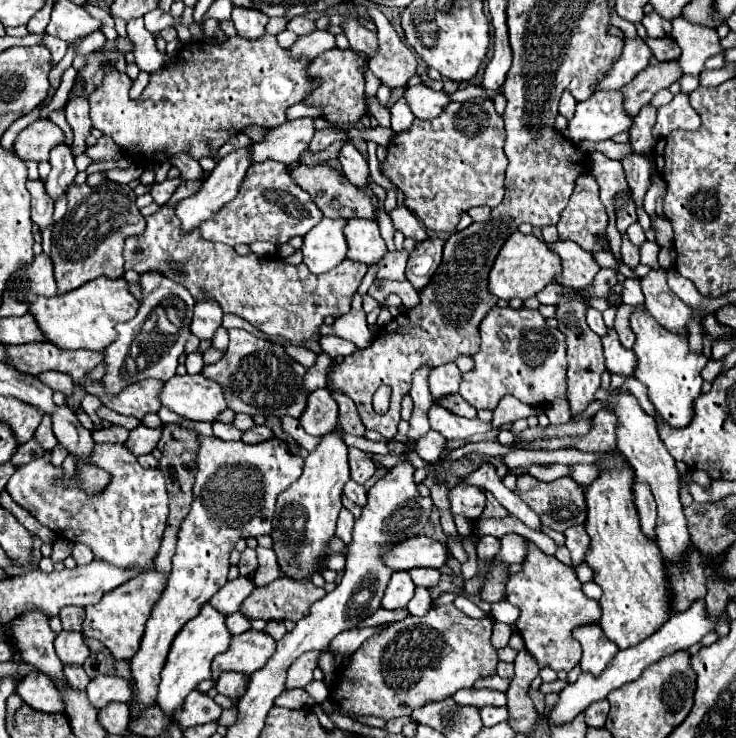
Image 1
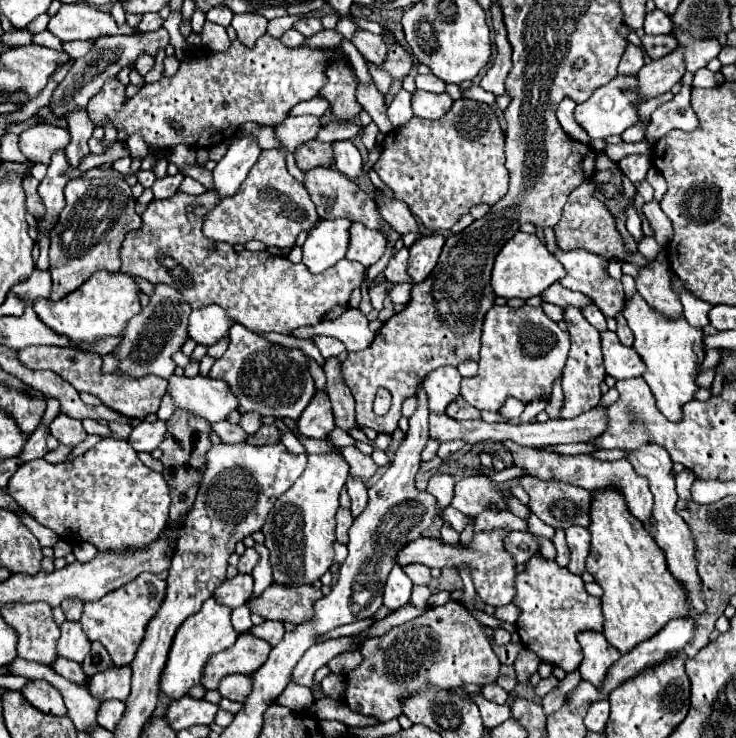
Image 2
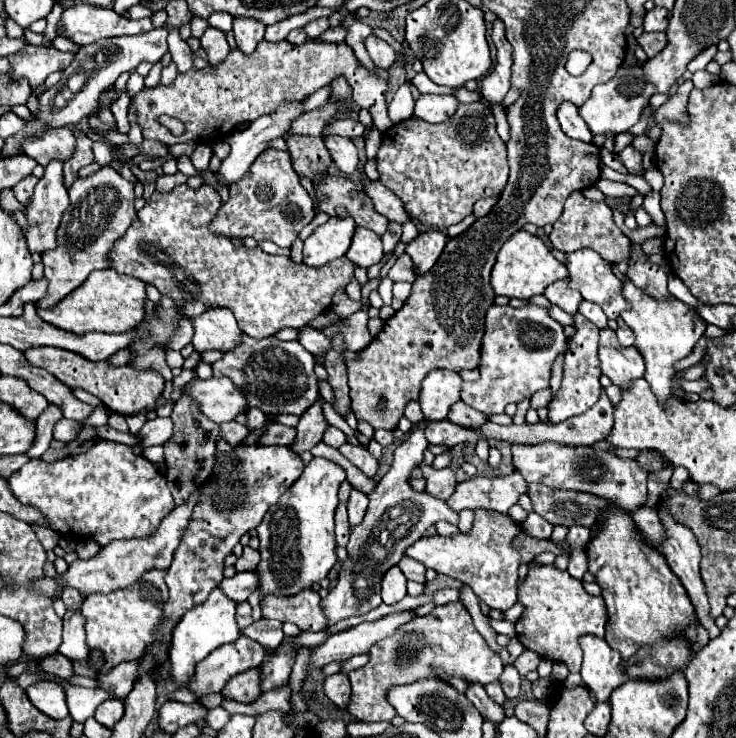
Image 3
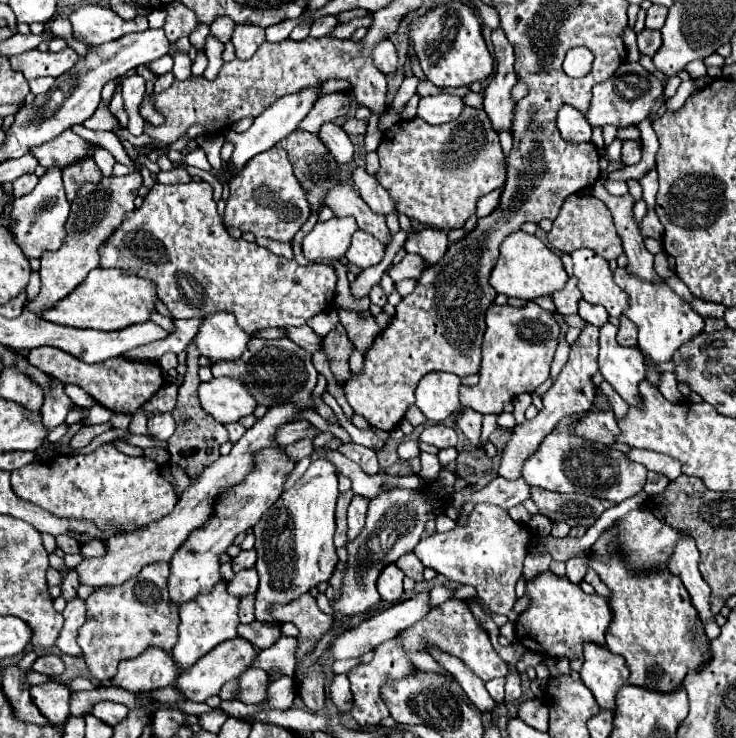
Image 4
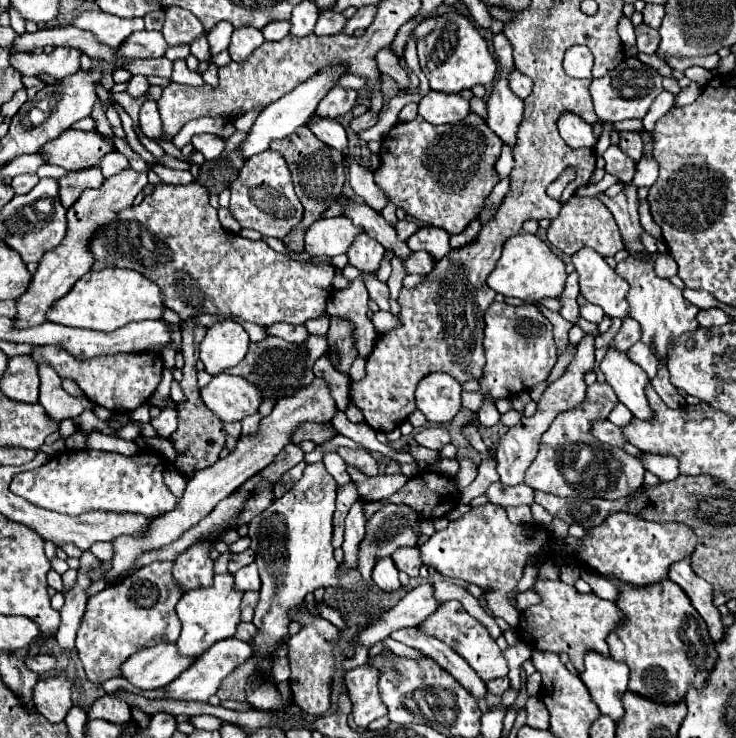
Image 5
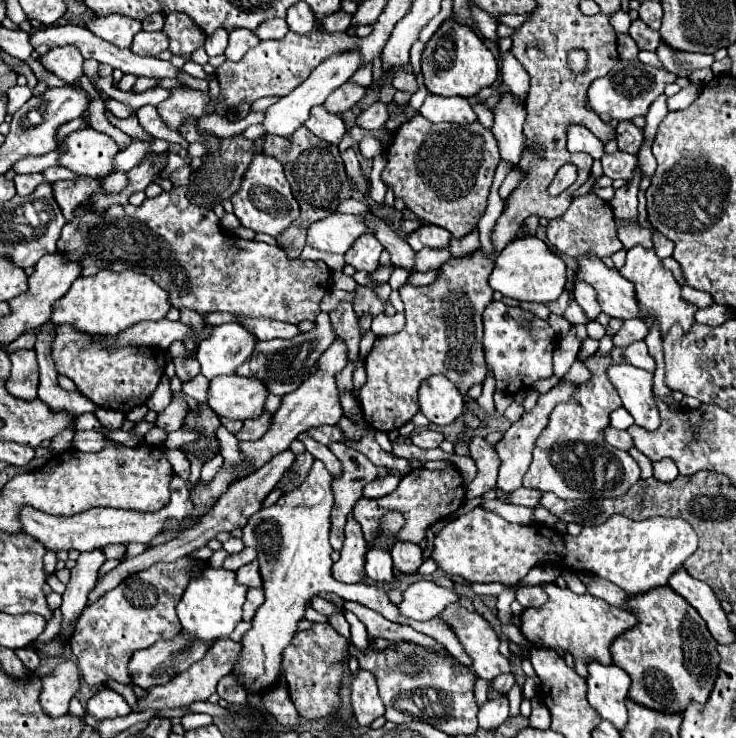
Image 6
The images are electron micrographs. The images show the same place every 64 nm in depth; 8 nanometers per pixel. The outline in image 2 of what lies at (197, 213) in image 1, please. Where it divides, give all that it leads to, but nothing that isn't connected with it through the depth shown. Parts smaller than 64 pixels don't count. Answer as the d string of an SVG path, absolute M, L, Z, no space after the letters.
M234 136L230 140L228 154L218 162L214 168L214 184L216 194L220 198L228 198L236 194L244 178L248 176L250 168L256 164L262 148L254 136Z

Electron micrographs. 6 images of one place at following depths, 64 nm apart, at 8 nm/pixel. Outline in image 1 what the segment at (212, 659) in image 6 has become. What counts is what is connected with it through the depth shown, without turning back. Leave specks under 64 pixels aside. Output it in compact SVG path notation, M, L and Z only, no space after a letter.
M248 630L244 634L238 634L238 636L232 638L228 652L214 656L210 678L214 682L218 682L218 676L222 672L252 674L268 662L274 648L276 648L276 642L264 632Z

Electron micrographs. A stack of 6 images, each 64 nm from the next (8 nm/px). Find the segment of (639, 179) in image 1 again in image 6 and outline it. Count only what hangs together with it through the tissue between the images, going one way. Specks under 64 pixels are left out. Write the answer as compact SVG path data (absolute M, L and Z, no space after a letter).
M622 120L618 122L618 128L616 128L616 142L618 142L618 150L636 154L642 144L642 130L636 128L630 120Z

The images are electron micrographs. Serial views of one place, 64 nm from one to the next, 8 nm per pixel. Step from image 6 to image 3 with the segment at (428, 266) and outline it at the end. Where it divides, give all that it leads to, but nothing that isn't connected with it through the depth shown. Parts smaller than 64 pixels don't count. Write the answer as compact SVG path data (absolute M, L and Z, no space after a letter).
M406 252L394 262L394 266L388 272L388 278L392 282L414 282L416 280L416 272L414 272L412 258Z

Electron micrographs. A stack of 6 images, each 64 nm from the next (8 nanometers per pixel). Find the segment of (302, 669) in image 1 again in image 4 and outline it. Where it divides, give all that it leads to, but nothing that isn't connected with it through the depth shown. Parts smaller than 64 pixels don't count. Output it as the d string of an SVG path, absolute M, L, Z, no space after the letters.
M420 592L420 594L414 594L412 598L404 600L404 602L398 602L396 606L380 612L378 616L374 618L368 618L364 620L360 626L340 634L334 644L330 646L330 652L336 660L346 660L346 658L358 658L370 650L374 650L378 644L382 644L384 640L390 640L390 638L396 638L398 632L410 628L412 624L416 624L418 620L422 620L426 614L430 612L430 594L428 592Z

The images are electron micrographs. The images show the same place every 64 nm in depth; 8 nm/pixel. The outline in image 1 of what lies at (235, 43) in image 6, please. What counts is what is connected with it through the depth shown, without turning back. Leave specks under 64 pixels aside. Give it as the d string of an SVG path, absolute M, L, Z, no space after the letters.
M234 8L232 22L242 38L256 40L256 38L264 36L268 16L264 16L262 12L256 12L256 10L248 10L248 8Z

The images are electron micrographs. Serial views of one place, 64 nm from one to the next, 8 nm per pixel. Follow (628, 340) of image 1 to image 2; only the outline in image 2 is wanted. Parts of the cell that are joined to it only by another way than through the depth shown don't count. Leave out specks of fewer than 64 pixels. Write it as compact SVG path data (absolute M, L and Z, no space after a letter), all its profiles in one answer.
M620 314L620 316L616 318L616 322L618 322L618 330L616 330L616 334L618 334L620 342L622 342L624 346L632 346L632 340L634 340L634 336L632 336L632 330L628 328L628 324L626 324L624 316Z

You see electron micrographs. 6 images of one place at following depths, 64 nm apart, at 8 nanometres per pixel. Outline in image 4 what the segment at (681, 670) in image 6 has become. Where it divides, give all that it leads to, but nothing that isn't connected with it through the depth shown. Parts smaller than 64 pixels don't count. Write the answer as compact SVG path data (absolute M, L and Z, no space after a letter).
M614 546L610 548L608 562L590 558L590 568L594 568L602 582L612 590L610 606L614 618L606 634L606 648L626 660L630 668L628 682L632 686L642 686L660 694L676 692L690 670L700 670L712 658L704 624L698 618L696 608L692 608L684 584L680 584L668 568L636 576L628 572Z

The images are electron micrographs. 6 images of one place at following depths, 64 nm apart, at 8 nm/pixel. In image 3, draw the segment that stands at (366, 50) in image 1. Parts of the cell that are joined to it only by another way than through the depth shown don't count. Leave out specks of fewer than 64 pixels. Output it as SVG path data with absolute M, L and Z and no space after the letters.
M368 36L364 44L366 44L366 50L368 50L372 62L376 64L376 68L388 70L396 62L396 58L398 58L396 50L388 42L384 42L384 40L376 38L376 36Z

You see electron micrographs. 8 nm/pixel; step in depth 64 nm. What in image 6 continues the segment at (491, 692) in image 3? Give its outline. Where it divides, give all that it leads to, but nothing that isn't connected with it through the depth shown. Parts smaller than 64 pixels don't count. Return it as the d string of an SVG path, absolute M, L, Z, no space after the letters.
M510 672L510 674L504 674L504 676L498 676L496 680L492 680L492 686L500 692L500 694L506 694L516 682L516 676Z

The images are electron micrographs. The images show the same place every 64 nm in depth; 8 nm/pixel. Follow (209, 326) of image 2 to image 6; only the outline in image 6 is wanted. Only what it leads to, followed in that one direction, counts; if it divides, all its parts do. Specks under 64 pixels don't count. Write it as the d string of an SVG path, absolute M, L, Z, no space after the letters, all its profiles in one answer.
M222 324L204 344L198 346L196 360L202 366L202 376L208 380L220 374L236 374L236 368L250 358L256 348L256 338L240 324Z

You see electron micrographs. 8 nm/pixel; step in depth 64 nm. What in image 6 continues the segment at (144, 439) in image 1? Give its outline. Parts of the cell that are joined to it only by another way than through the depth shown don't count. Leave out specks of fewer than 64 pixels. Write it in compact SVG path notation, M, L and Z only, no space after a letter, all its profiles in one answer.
M172 398L170 406L158 414L156 426L164 428L166 432L174 432L174 430L182 428L186 414L188 414L188 404L182 398Z

